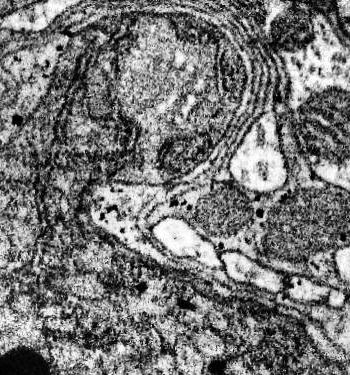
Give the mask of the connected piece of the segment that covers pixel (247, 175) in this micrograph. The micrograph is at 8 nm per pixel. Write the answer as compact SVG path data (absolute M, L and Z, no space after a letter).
M247 17L242 20L244 22L248 35L253 43L259 49L259 52L264 56L266 64L270 66L270 84L268 84L268 92L266 92L266 102L264 102L264 112L258 120L254 120L254 124L250 126L250 130L246 132L242 144L236 148L236 152L230 158L230 174L232 180L236 184L240 184L246 190L252 192L260 192L260 194L270 194L278 188L282 188L286 184L288 178L288 168L286 168L286 156L282 152L282 144L280 144L280 132L278 132L278 120L276 120L276 112L274 112L274 102L276 102L276 86L278 86L278 72L276 72L276 64L270 58L268 50L266 50L259 37L255 34Z

